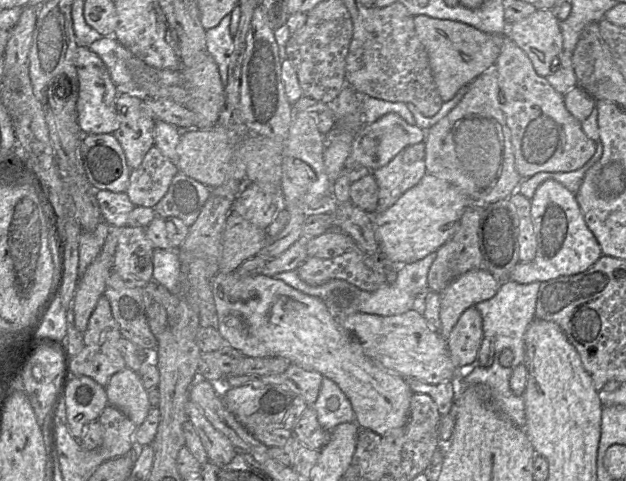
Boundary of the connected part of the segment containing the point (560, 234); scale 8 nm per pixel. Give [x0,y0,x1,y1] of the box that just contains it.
[510,180,601,284]

